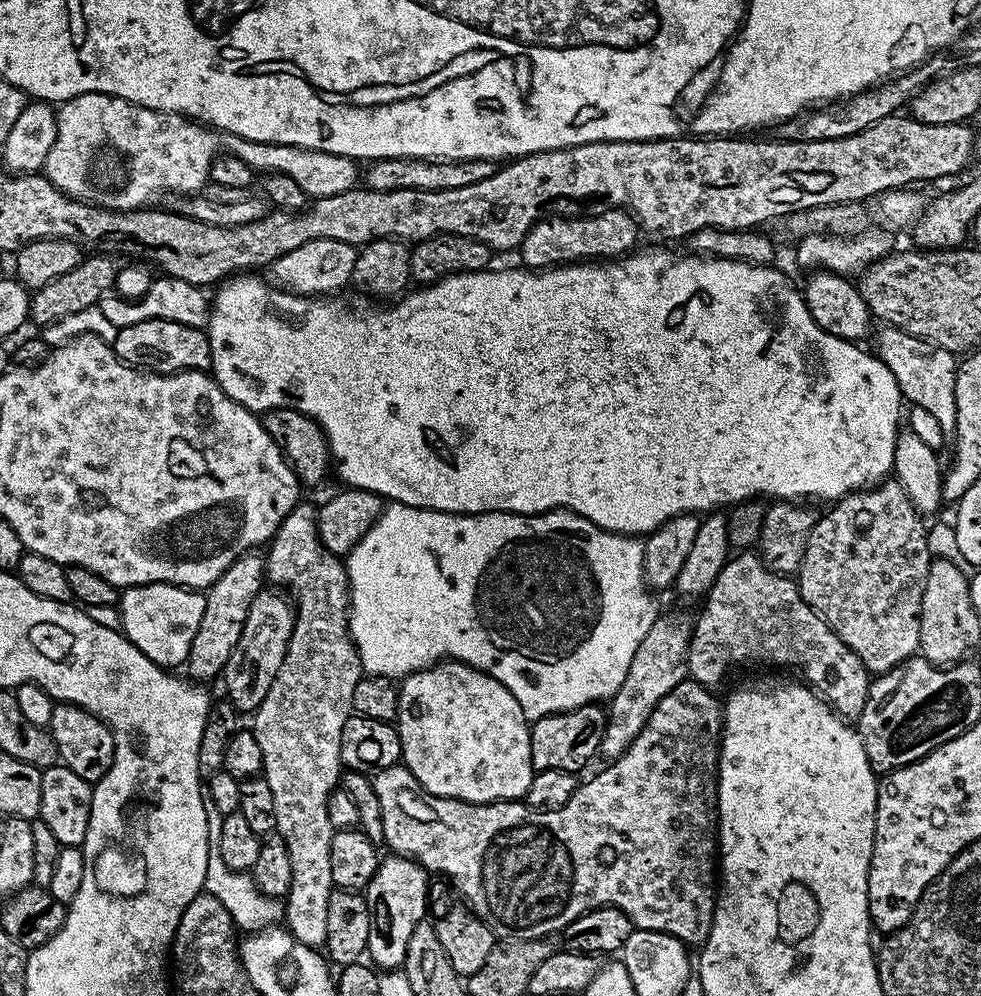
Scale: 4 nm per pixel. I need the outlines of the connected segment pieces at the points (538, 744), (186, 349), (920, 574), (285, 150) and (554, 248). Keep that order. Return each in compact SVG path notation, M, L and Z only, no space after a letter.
M599 703L584 704L569 712L555 712L535 721L530 728L530 758L533 769L536 772L579 773L579 768L584 768L592 759L597 759L607 722L608 712Z
M147 320L119 329L116 339L111 341L110 346L115 350L117 358L124 361L125 364L131 364L149 372L171 374L208 370L212 366L207 335L201 329L169 320Z
M895 478L885 479L867 490L849 492L831 507L825 516L817 519L808 535L806 554L798 573L800 596L846 642L869 673L899 669L920 650L922 590L934 559L934 553L928 549L925 521Z
M228 136L227 151L260 174L280 173L288 175L297 183L299 191L308 198L333 196L351 192L361 179L357 161L337 158L325 152L306 152L302 148L285 144L255 144L253 140L241 140L239 136Z
M615 206L603 210L605 212L597 216L576 216L573 220L568 216L560 216L564 214L541 218L520 243L519 263L529 270L543 270L577 262L611 262L628 255L637 247L638 225L635 219L624 209Z

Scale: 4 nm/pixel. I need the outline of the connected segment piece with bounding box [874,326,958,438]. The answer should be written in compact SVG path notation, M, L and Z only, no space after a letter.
M884 326L881 329L876 336L874 352L888 367L890 374L894 374L900 387L901 397L907 403L909 400L910 403L917 404L926 415L932 416L933 422L948 435L948 438L955 437L956 395L954 394L954 382L958 367L957 357L937 344L906 334L901 328Z

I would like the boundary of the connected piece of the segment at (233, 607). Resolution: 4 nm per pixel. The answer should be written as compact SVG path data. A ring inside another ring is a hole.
M257 551L246 552L235 560L211 585L205 593L206 608L198 624L198 631L190 646L190 654L185 660L187 675L196 682L208 682L223 673L232 650L242 633L242 626L253 605L254 598L261 595L266 582L267 561Z

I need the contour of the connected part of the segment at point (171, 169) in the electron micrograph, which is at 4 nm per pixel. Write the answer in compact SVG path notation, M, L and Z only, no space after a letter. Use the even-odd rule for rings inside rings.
M91 92L65 100L59 105L55 119L57 136L46 156L43 175L73 200L115 208L117 212L147 208L160 192L199 193L203 189L200 187L209 183L208 172L221 151L221 137L215 131L174 112L155 112L153 108L143 108L110 94Z

